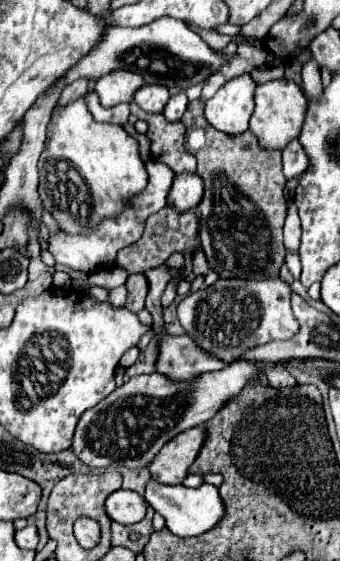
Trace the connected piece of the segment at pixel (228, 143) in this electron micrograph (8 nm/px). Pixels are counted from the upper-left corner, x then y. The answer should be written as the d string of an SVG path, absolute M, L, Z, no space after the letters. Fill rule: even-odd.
M188 105L182 123L186 127L186 151L198 159L198 175L204 181L204 199L200 209L200 243L208 259L208 267L214 269L220 279L276 279L286 259L282 245L282 227L286 217L286 199L282 195L286 177L282 173L282 157L278 153L262 153L256 137L250 130L240 135L224 135L210 127L204 117L204 105ZM250 173L250 181L242 181L242 175Z

